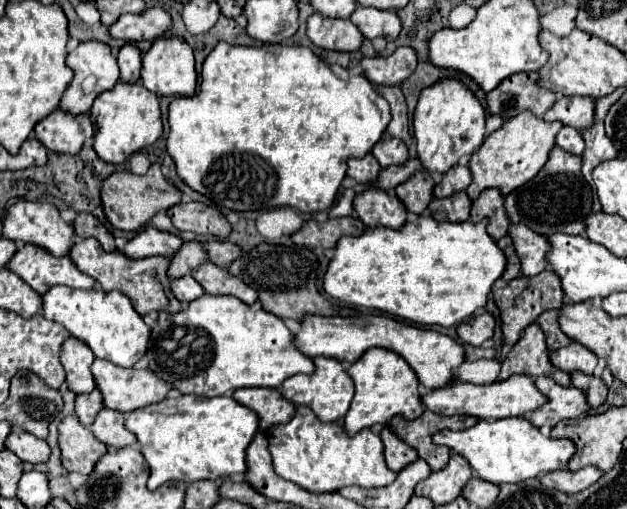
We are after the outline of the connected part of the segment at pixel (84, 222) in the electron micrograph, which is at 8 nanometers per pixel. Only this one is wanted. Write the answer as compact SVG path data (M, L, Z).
M78 213L76 219L74 219L74 223L72 223L72 227L74 227L78 239L94 237L104 247L104 251L116 251L112 233L92 213Z

